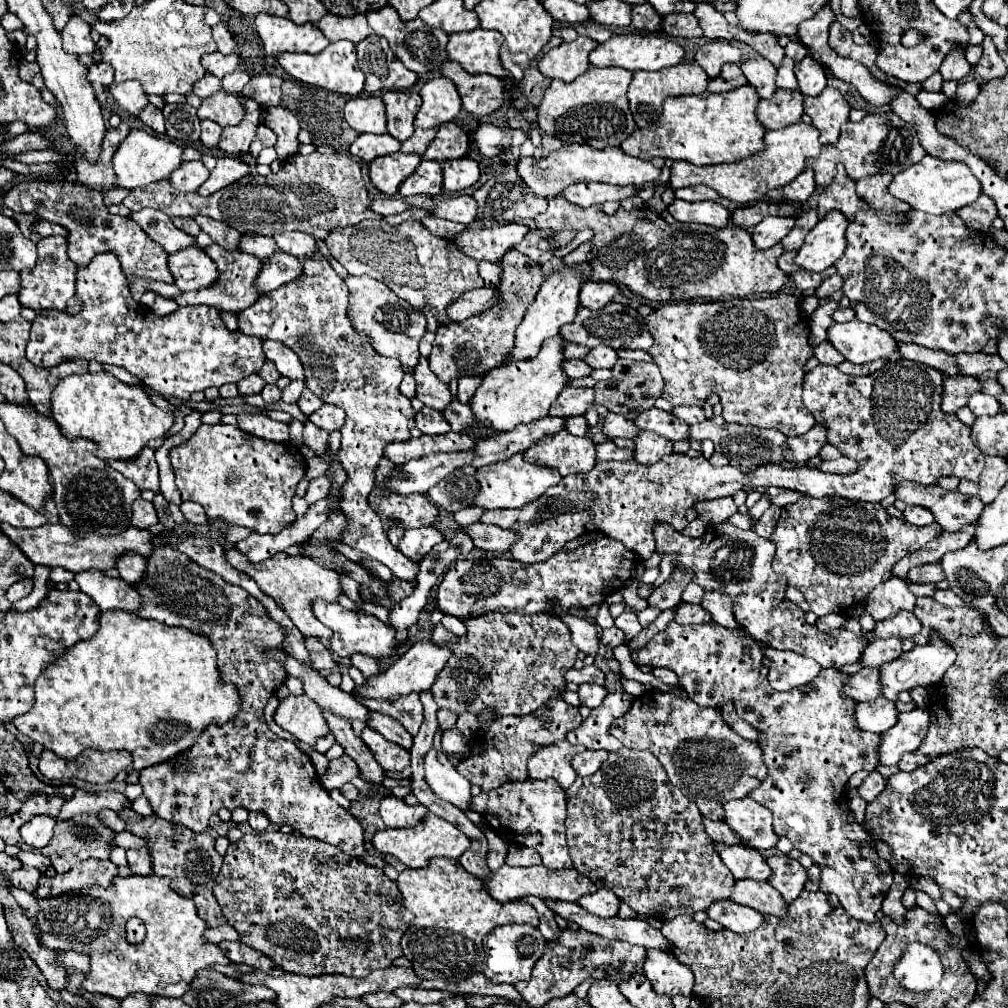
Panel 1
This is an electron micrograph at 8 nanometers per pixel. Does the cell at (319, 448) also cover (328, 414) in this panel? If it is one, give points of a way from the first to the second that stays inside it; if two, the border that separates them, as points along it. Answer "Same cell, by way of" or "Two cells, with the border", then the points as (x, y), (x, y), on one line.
Two cells, with the border (309, 420), (311, 421), (311, 423), (314, 423), (317, 427), (320, 427), (321, 429), (324, 429), (325, 431), (329, 432)

